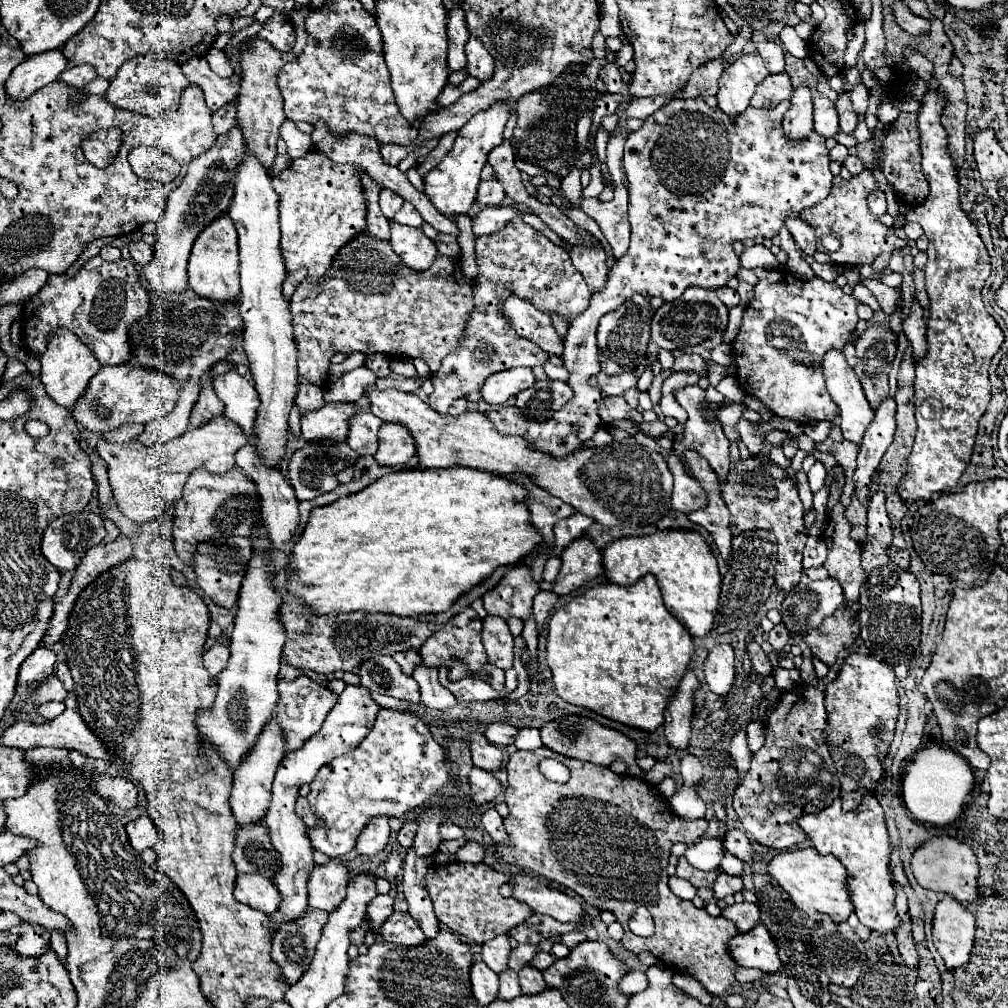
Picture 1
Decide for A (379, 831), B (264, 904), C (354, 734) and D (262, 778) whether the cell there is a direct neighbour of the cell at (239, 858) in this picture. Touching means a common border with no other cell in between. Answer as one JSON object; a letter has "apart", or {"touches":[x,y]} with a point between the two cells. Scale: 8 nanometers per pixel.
{"A":"apart","B":{"touches":[256,873]},"C":{"touches":[273,847]},"D":{"touches":[250,823]}}

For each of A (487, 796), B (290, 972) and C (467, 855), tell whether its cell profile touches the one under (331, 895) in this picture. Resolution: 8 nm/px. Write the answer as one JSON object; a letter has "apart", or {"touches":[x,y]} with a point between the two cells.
{"A":"apart","B":{"touches":[319,909]},"C":"apart"}

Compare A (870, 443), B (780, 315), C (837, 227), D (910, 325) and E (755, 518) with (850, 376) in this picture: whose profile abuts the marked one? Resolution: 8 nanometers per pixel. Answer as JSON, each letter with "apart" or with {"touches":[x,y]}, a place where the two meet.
{"A":{"touches":[867,428]},"B":{"touches":[825,380]},"C":"apart","D":"apart","E":"apart"}

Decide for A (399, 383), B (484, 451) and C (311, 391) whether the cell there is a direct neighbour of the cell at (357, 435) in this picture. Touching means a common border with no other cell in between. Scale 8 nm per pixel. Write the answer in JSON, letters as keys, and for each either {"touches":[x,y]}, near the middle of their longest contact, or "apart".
{"A":"apart","B":{"touches":[376,416]},"C":"apart"}

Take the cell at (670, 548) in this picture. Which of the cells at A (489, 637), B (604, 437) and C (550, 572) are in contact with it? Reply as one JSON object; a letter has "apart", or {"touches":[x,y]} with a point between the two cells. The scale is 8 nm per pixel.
{"A":"apart","B":"apart","C":"apart"}

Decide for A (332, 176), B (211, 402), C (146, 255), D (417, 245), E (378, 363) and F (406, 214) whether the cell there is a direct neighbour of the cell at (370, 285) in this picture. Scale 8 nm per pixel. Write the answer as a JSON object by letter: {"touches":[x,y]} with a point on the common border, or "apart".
{"A":{"touches":[335,256]},"B":"apart","C":"apart","D":{"touches":[405,264]},"E":{"touches":[379,353]},"F":"apart"}

